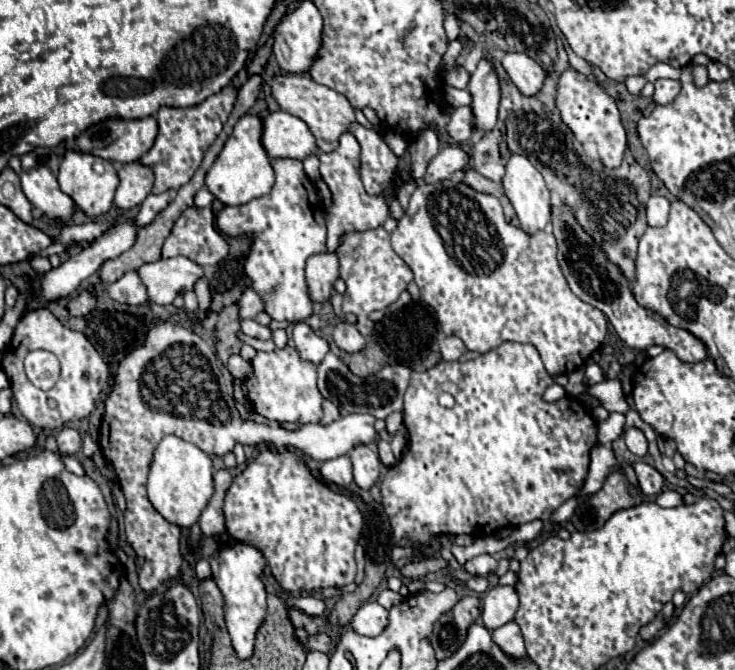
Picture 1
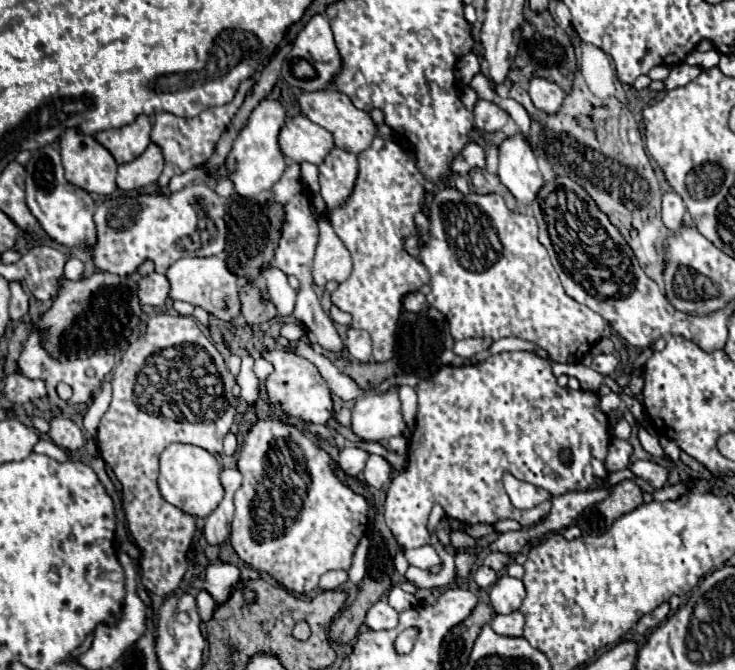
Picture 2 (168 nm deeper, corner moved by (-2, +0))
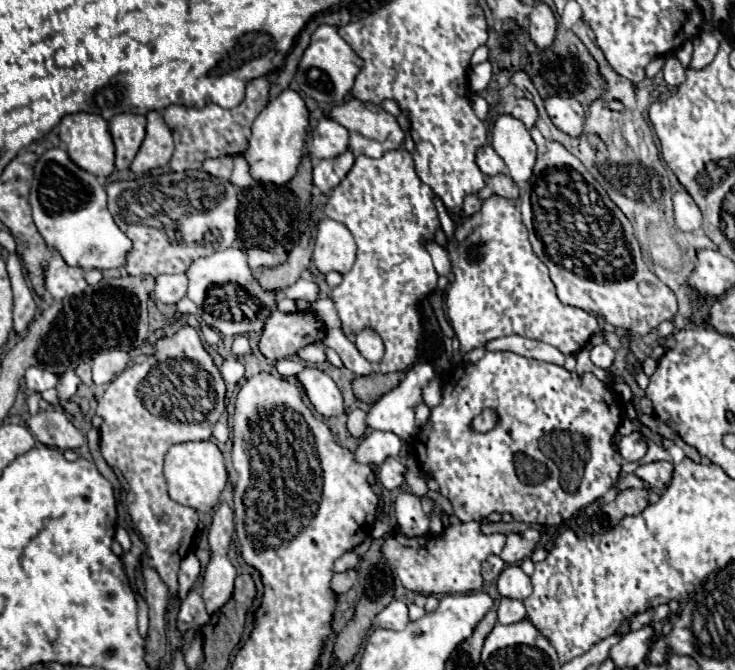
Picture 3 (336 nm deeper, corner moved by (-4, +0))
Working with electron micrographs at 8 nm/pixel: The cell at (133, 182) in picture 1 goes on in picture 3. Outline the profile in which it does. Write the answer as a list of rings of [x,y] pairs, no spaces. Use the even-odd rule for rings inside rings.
[[[150,111],[146,115],[146,137],[140,145],[140,151],[136,153],[130,169],[136,175],[142,175],[150,169],[164,167],[168,165],[172,153],[174,153],[174,141],[172,141],[172,131],[166,125],[164,117],[160,111]]]

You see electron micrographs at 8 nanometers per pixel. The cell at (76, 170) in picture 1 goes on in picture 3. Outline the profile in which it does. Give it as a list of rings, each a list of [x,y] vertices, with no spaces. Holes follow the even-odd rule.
[[[74,113],[66,115],[58,125],[58,135],[66,143],[66,151],[70,159],[84,167],[86,171],[92,171],[96,177],[108,177],[114,171],[114,143],[108,131],[108,121],[102,115],[96,113]]]

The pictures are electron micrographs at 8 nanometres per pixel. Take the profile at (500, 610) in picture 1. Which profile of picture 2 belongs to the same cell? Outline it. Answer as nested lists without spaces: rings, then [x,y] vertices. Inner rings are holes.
[[[502,575],[492,587],[490,587],[490,603],[496,611],[496,615],[508,615],[512,611],[518,611],[526,597],[524,585],[520,579]]]

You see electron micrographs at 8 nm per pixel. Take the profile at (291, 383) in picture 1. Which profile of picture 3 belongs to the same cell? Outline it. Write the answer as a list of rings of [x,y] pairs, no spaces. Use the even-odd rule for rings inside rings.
[[[306,367],[300,375],[296,375],[300,379],[300,383],[304,385],[316,413],[324,415],[324,417],[332,417],[332,415],[342,415],[344,413],[344,399],[340,389],[336,387],[336,383],[322,373],[316,367]]]

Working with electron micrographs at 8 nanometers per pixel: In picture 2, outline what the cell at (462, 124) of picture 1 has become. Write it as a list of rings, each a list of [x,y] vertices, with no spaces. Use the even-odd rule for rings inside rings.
[[[478,101],[472,113],[474,113],[474,129],[480,133],[494,133],[502,129],[510,119],[506,111],[502,111],[498,105],[490,101]]]

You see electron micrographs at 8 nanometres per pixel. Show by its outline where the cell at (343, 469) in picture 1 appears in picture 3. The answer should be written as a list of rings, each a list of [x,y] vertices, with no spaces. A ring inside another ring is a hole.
[[[372,431],[364,439],[360,439],[360,445],[356,449],[356,459],[360,463],[382,463],[386,457],[396,457],[402,449],[404,441],[390,431]]]

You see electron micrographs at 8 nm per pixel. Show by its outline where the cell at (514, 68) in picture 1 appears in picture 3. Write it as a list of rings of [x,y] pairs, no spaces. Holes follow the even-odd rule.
[[[554,95],[544,99],[544,105],[552,123],[560,131],[564,131],[570,137],[578,137],[582,133],[582,127],[586,123],[586,111],[576,99]]]

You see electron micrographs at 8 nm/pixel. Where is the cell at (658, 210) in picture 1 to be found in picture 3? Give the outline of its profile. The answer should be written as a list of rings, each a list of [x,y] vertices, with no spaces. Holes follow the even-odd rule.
[[[680,191],[674,195],[674,215],[676,215],[676,225],[682,231],[702,229],[702,211],[694,203],[688,191]]]

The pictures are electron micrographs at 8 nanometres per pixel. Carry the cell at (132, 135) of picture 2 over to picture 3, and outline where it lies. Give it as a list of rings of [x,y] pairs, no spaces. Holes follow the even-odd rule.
[[[120,113],[110,119],[110,133],[116,145],[116,169],[124,171],[130,167],[140,143],[146,135],[146,117]]]

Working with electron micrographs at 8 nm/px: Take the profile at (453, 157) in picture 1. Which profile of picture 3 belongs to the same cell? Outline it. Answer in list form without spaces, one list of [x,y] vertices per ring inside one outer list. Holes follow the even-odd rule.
[[[484,145],[478,153],[476,153],[476,163],[482,169],[482,173],[486,175],[498,175],[498,173],[506,173],[506,165],[502,161],[502,157],[490,147]]]

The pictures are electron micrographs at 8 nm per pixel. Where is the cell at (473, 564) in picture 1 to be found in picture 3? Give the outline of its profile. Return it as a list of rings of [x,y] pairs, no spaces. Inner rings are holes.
[[[528,528],[528,531],[524,531],[524,533],[512,533],[512,535],[508,535],[508,541],[506,541],[500,557],[508,565],[520,563],[522,559],[532,555],[532,551],[536,549],[538,543],[540,543],[540,531],[536,531],[536,529]]]

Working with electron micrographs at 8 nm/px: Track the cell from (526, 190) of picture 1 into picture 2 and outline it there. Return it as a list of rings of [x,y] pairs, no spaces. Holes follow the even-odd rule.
[[[522,133],[508,137],[500,145],[498,155],[500,181],[516,197],[518,205],[530,207],[532,201],[538,197],[540,189],[544,187],[544,177],[538,169],[536,155],[530,151],[530,145],[522,137]]]

